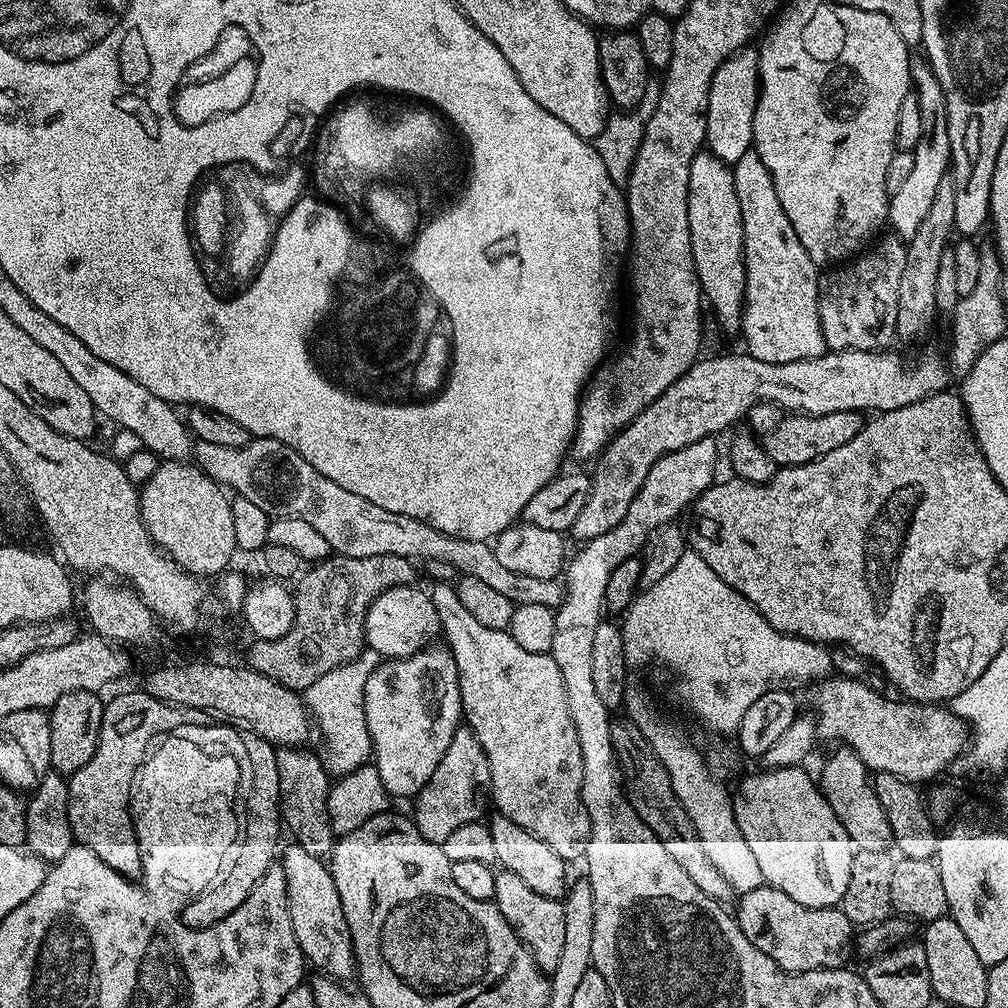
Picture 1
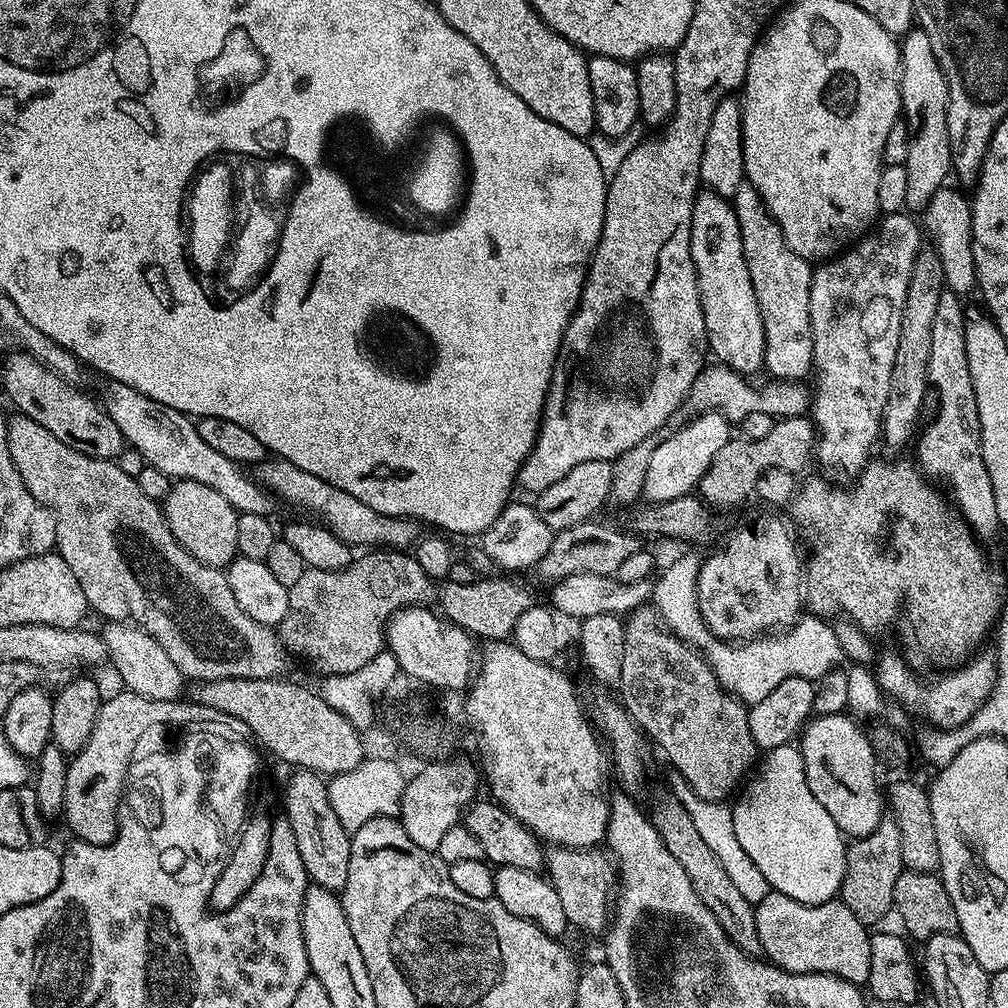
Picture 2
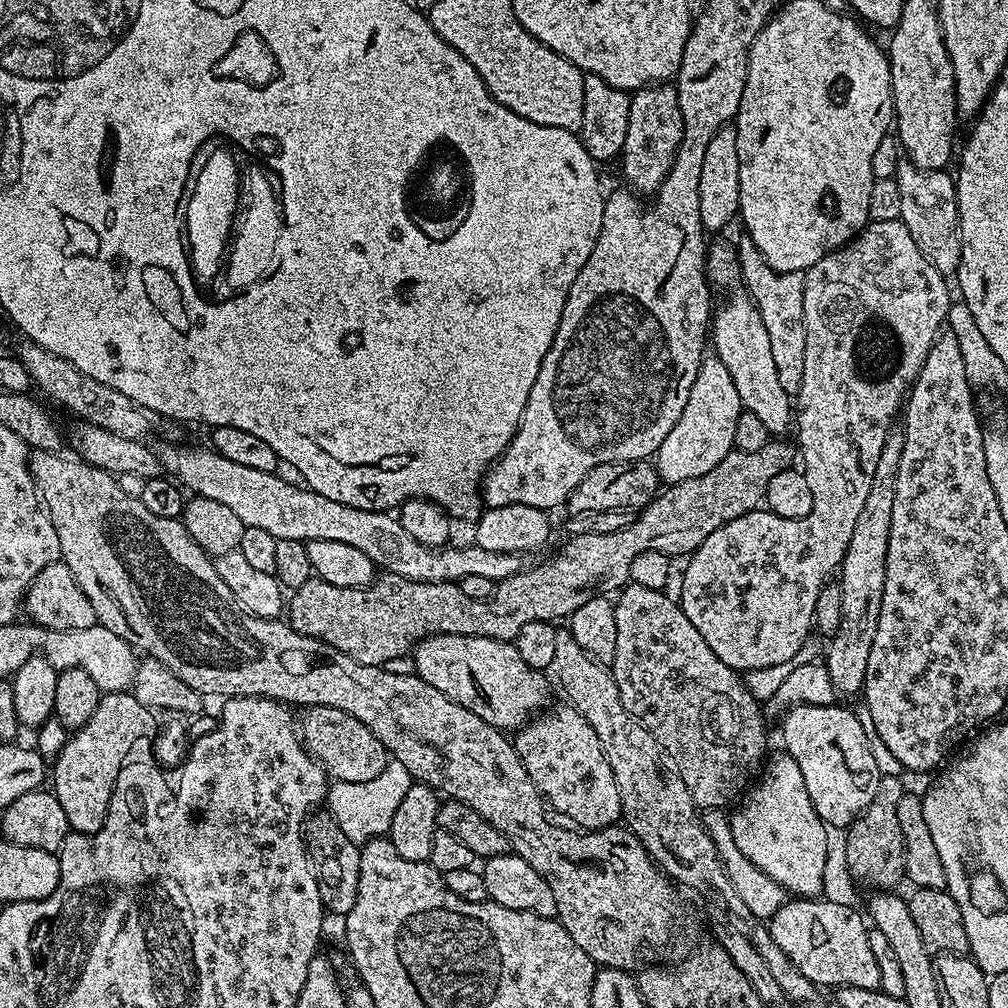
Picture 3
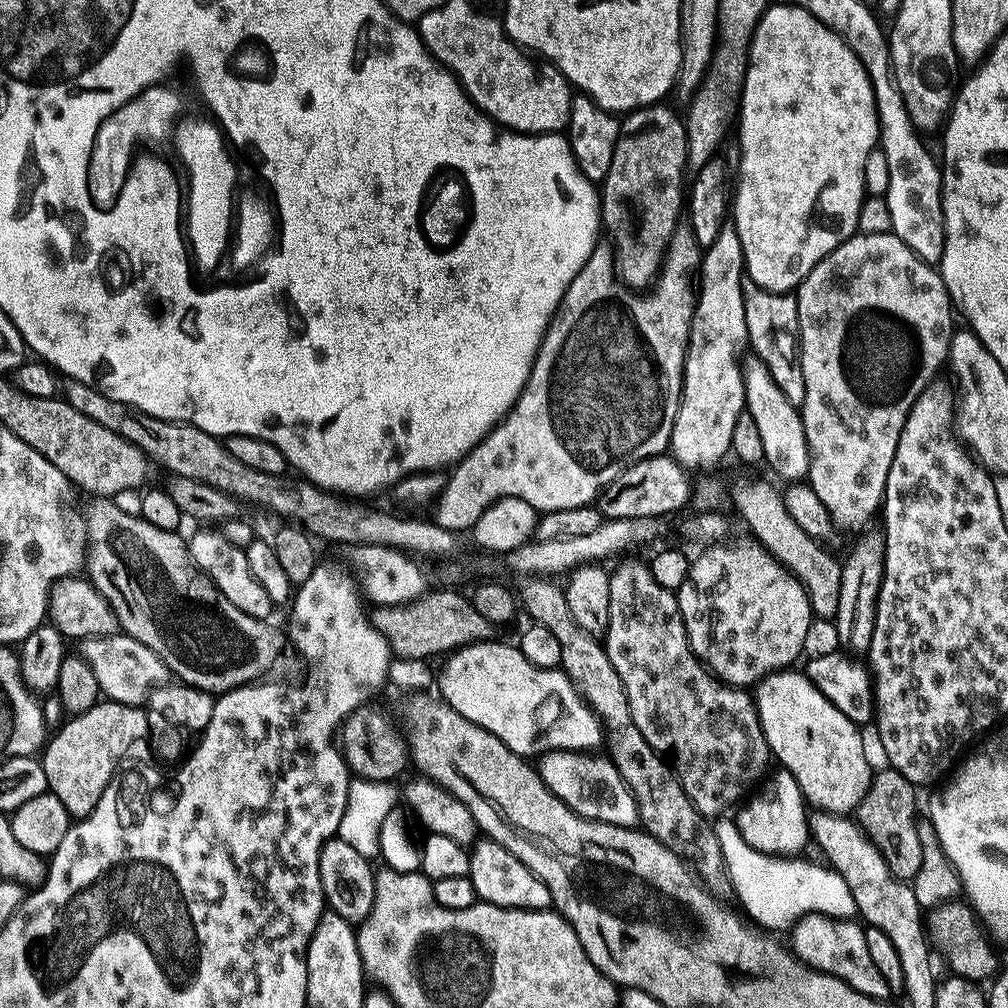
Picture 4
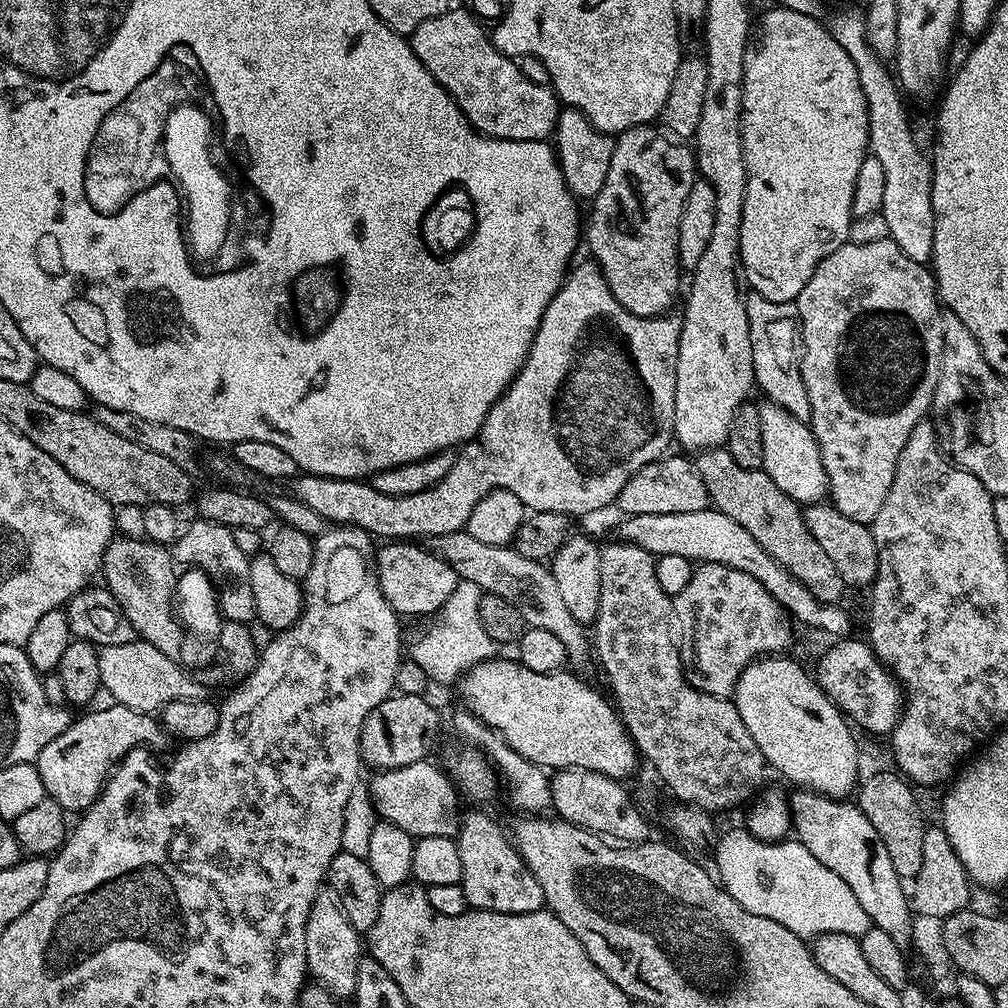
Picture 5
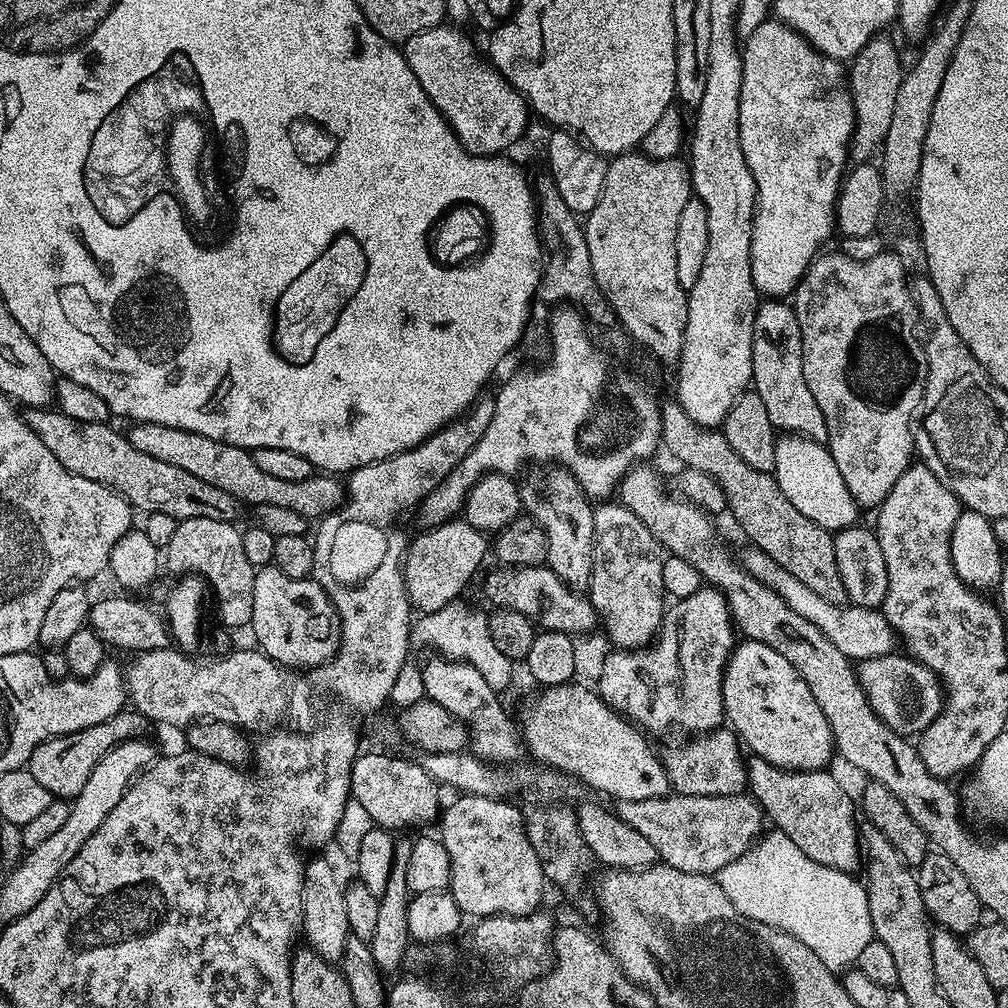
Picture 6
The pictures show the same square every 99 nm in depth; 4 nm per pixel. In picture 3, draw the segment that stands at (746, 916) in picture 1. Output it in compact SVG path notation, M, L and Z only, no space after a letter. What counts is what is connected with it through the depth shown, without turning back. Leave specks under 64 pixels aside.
M788 898L780 905L771 920L767 921L770 934L778 947L810 978L810 982L827 986L832 990L841 986L846 988L871 988L879 989L880 979L878 978L878 961L874 959L874 950L870 950L870 938L868 937L869 925L865 917L860 916L848 904L839 904L836 900L824 900L825 898Z

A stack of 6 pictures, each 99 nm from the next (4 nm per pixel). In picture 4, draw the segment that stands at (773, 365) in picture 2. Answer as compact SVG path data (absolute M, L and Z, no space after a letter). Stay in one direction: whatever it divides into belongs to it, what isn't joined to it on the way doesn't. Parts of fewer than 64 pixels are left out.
M745 278L742 282L742 298L746 310L746 330L748 344L760 360L766 362L770 378L778 382L778 390L790 398L794 405L801 405L806 398L806 382L802 378L800 365L800 327L798 326L798 306L795 295L786 292L771 292Z

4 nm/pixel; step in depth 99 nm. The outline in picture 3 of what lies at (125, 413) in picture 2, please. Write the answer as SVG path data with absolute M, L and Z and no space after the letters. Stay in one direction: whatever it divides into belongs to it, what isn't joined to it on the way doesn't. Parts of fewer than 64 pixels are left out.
M164 448L159 449L158 455L165 473L181 489L197 496L214 498L214 502L222 502L222 506L238 514L245 528L259 526L274 534L276 540L307 542L323 538L329 542L346 542L362 550L362 554L366 554L377 569L393 576L410 578L414 582L459 582L470 574L499 582L524 571L526 567L525 557L521 553L502 554L498 550L482 550L482 546L475 542L468 542L465 548L431 548L418 542L415 531L409 525L407 528L402 521L395 520L392 512L351 508L342 502L334 502L334 498L322 498L322 494L313 492L307 486L287 484L276 472L241 466L239 462L230 462L230 458L222 458L222 454L204 448Z

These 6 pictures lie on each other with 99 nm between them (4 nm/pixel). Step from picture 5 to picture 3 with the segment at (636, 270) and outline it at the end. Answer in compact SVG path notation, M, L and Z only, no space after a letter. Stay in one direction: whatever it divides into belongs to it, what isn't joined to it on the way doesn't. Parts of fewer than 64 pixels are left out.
M672 82L648 84L631 93L630 126L626 126L626 142L618 157L618 165L624 171L629 189L637 194L655 194L662 186L670 166L678 154L678 146L684 133L682 106L678 102L676 85Z

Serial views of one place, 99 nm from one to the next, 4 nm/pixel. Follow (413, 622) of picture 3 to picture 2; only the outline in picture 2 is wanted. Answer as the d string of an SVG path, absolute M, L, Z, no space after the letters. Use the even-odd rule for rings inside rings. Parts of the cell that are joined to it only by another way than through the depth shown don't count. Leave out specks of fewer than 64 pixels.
M807 415L785 416L776 420L774 430L757 440L730 438L718 454L714 454L714 462L710 462L710 470L700 479L698 496L709 509L736 508L747 496L751 497L758 478L772 467L800 474L813 459L817 434L815 427ZM589 522L570 526L566 530L555 533L552 538L550 550L541 558L538 565L538 573L544 580L559 582L568 576L576 574L600 574L612 576L630 558L630 554L638 551L637 537L625 534L619 527L607 528L604 524ZM368 550L357 555L342 570L305 568L298 582L288 588L290 610L286 610L286 618L282 618L278 625L278 635L284 647L293 657L312 660L313 666L324 676L362 670L366 662L385 651L388 620L398 609L405 607L404 556L400 550ZM420 570L420 573L412 580L412 600L411 603L416 606L432 606L435 605L435 600L440 603L439 611L442 613L445 620L451 620L458 627L463 628L469 636L479 638L481 641L491 642L494 640L508 640L514 630L514 625L518 623L518 618L522 618L522 614L526 614L526 610L531 608L534 603L534 597L527 592L520 584L515 584L515 579L504 578L508 580L484 580L488 578L478 578L470 584L462 582L454 582L448 580L440 589L437 590L434 585L433 577L429 576L427 571Z

